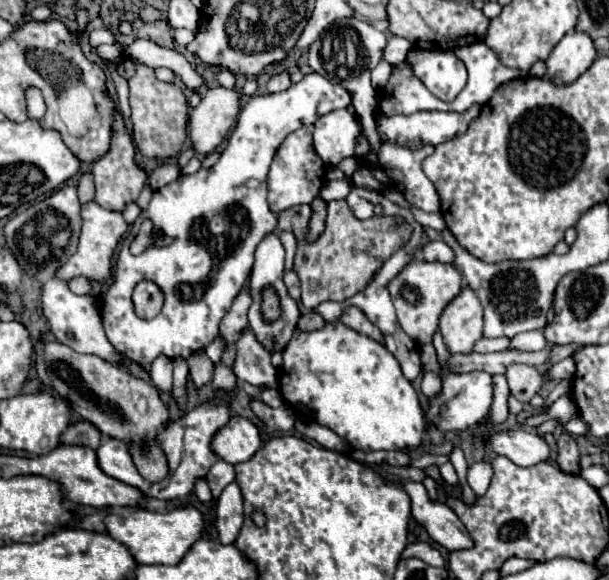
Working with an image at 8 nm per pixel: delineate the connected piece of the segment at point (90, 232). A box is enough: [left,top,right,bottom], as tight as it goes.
[54,202,128,282]

